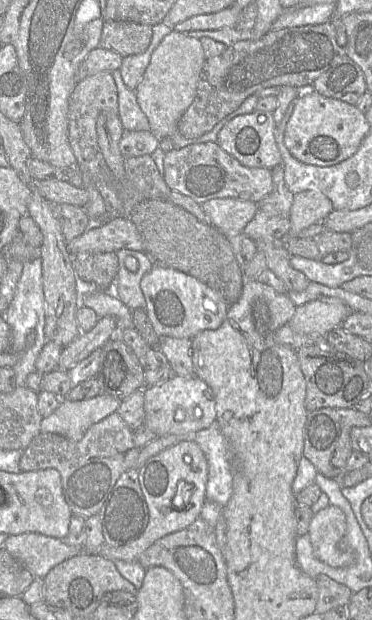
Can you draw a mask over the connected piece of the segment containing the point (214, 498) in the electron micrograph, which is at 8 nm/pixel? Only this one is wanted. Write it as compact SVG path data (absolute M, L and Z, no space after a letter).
M214 420L210 427L197 431L190 439L195 440L208 462L206 500L225 507L233 491L233 475L230 451L220 425Z

